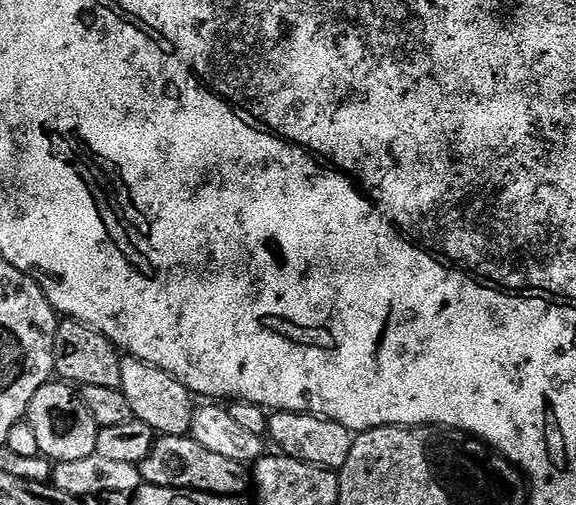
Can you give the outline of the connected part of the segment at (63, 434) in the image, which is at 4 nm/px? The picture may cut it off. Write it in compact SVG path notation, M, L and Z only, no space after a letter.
M53 379L38 387L34 399L30 399L26 419L30 427L34 427L40 456L48 458L50 462L74 463L74 459L96 456L101 428L96 424L94 415L90 415L86 403L82 403L79 392L69 382Z

